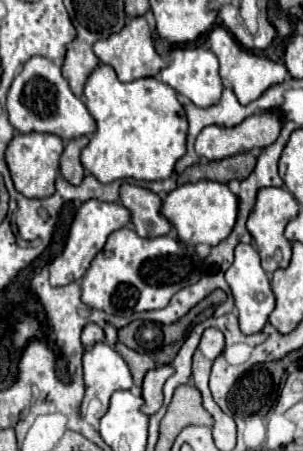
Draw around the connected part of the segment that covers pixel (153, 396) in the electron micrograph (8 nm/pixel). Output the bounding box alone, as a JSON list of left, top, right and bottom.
[142,364,174,414]

